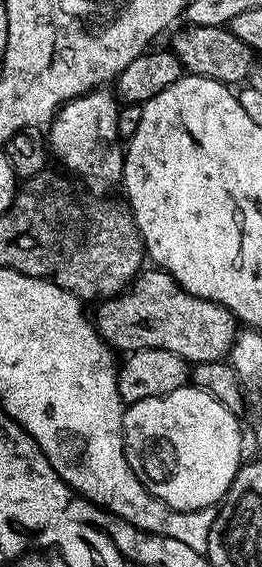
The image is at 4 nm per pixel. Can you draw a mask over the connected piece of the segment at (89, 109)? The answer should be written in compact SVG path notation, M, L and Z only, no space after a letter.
M98 87L73 101L66 101L47 126L50 154L56 160L58 157L70 174L78 173L83 180L90 181L93 185L118 184L125 166L123 138L117 133L119 101L107 90L108 88Z

